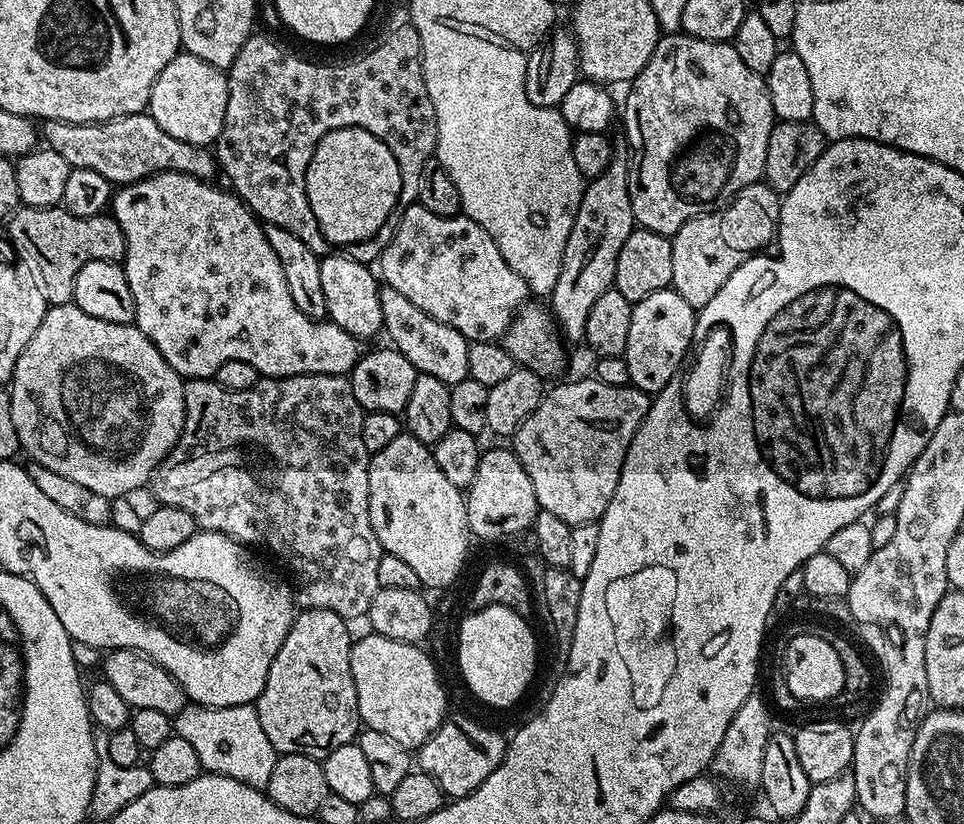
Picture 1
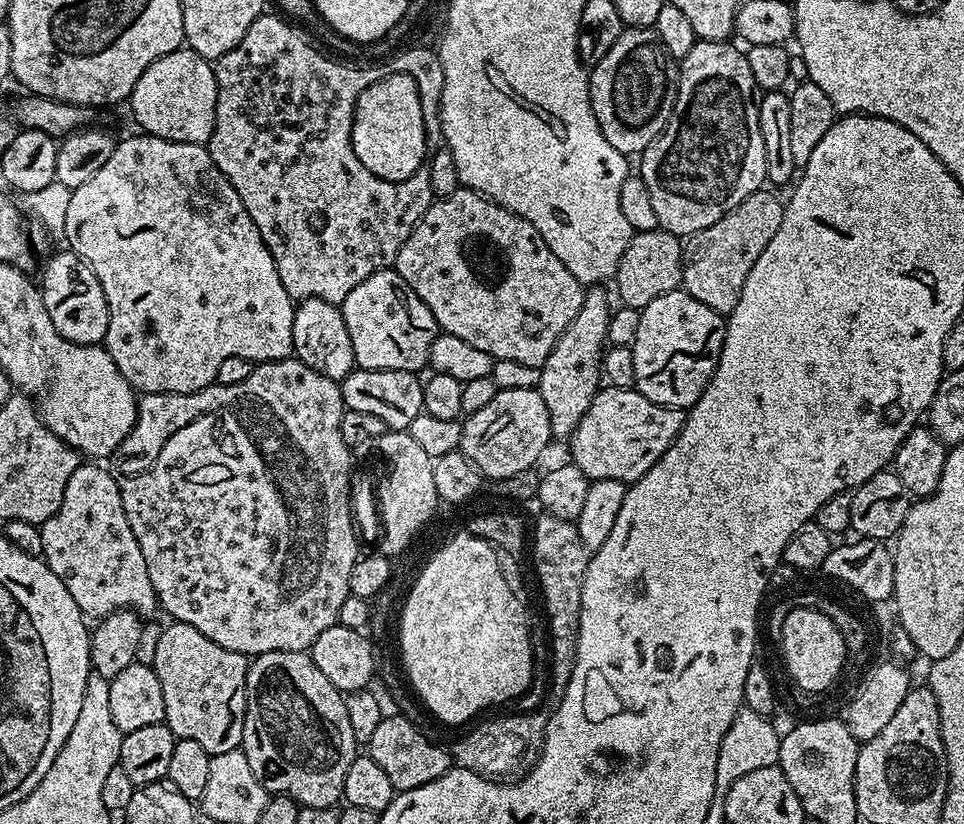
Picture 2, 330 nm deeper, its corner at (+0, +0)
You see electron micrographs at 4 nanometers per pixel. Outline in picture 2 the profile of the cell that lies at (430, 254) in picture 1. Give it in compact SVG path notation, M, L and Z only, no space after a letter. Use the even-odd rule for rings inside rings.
M463 186L454 194L433 199L402 250L398 250L394 270L426 302L426 310L434 314L440 332L470 342L470 346L490 354L493 361L522 362L535 368L546 362L566 326L582 310L586 291L526 218Z

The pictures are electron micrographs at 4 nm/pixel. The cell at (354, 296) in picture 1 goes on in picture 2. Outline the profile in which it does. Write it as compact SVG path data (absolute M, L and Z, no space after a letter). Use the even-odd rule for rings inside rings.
M381 270L370 274L366 282L358 282L339 309L350 334L350 346L354 346L356 368L419 373L420 367L427 365L430 346L438 335L436 319L395 270Z

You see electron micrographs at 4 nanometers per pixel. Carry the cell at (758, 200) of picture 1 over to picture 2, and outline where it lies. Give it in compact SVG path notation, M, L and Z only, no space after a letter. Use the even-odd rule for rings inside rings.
M761 190L742 198L742 202L738 202L734 210L722 214L714 226L706 226L706 230L687 237L682 288L698 298L702 306L710 306L710 310L721 314L732 312L734 306L738 306L746 274L754 270L758 254L766 250L770 238L774 238L774 234L778 234L778 226L782 226L785 201L768 191L772 190Z

